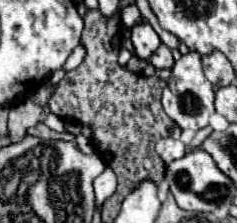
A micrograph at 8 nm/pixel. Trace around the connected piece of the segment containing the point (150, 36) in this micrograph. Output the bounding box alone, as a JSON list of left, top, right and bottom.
[132,23,162,61]

